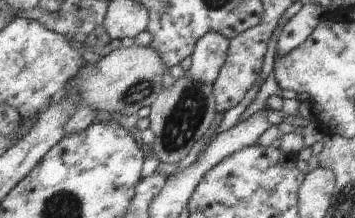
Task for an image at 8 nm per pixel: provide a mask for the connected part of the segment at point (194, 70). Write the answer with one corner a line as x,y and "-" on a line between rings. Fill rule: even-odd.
210,31
197,42
191,56
191,66
186,74
196,82
214,85
222,67
228,61
232,40
216,31

